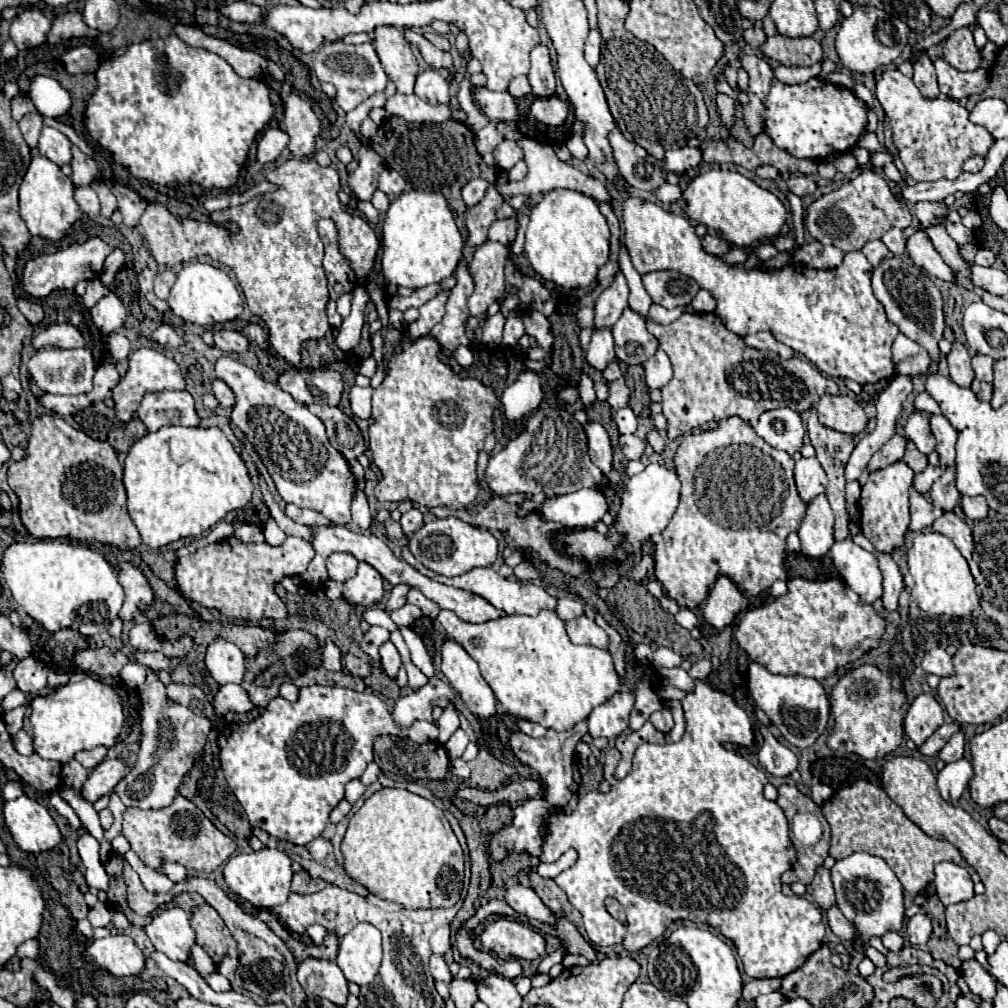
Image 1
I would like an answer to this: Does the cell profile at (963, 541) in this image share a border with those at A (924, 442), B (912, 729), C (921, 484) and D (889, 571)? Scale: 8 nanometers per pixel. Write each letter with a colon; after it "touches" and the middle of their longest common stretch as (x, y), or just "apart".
A: apart
B: apart
C: apart
D: apart

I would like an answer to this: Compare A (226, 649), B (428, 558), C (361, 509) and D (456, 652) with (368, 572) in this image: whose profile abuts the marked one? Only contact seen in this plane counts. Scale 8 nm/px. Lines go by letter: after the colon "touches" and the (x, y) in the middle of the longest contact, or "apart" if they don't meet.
A: apart
B: apart
C: apart
D: apart

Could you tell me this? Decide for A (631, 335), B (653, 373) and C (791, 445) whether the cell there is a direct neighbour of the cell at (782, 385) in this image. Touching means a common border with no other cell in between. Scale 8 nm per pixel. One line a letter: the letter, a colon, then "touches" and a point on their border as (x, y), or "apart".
A: touches (651, 333)
B: touches (671, 365)
C: touches (775, 408)

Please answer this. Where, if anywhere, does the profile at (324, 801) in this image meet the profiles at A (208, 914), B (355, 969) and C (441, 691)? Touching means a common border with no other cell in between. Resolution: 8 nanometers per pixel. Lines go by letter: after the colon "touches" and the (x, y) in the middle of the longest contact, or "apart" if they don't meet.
A: apart
B: apart
C: touches (410, 725)

